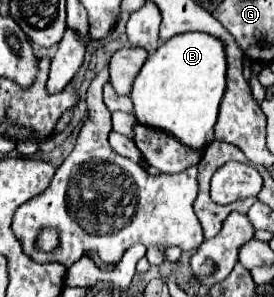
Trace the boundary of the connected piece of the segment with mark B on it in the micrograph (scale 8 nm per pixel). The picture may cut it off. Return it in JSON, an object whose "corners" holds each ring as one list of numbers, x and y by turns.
{"corners":[[201,32,173,36,149,54,131,86,129,98,137,122,175,136,191,150,203,150,213,132,219,102,225,92,225,70,227,64,221,40]]}

